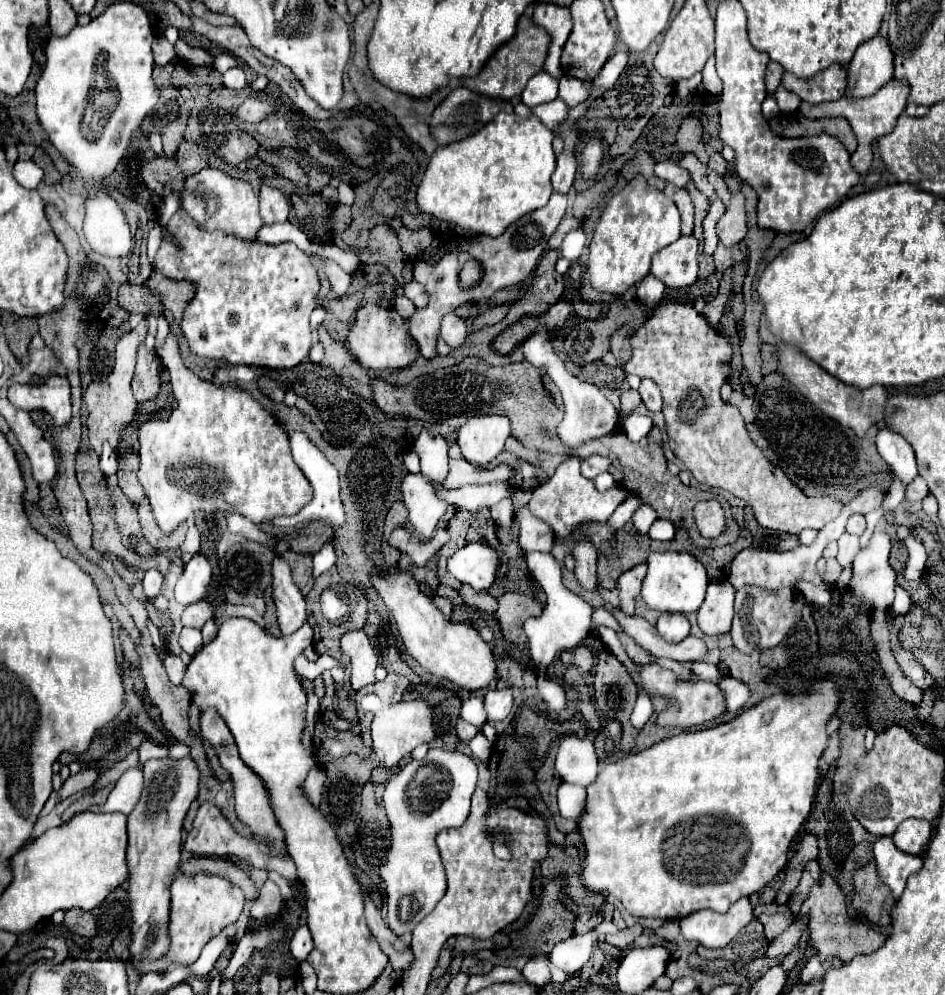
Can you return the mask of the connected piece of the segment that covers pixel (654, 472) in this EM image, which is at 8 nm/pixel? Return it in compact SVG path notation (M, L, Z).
M605 436L593 442L587 442L585 446L579 446L575 450L575 454L579 458L589 458L589 456L603 456L611 460L611 468L609 474L617 480L617 484L623 484L623 490L629 490L633 494L637 494L643 502L647 502L649 506L653 506L653 510L657 512L659 518L671 520L677 528L687 528L693 530L695 522L693 522L693 506L699 500L709 500L715 498L715 494L711 492L703 492L691 486L681 484L679 476L673 476L667 472L665 468L665 456L663 450L657 442L651 442L649 438L641 440L641 442L631 442L627 436Z

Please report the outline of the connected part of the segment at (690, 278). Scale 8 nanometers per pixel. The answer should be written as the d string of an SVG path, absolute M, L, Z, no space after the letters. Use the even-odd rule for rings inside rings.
M681 236L653 256L651 274L669 288L691 286L699 274L697 250L699 244L695 236Z

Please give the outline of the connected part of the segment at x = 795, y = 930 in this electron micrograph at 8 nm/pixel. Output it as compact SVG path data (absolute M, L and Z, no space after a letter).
M795 920L783 934L779 934L779 936L769 944L769 948L767 948L765 954L767 954L769 958L787 956L787 954L797 946L797 942L799 942L799 938L801 938L801 934L803 934L805 928L807 928L805 922Z

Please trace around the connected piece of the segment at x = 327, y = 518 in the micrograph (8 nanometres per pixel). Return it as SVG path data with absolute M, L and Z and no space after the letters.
M293 432L291 438L291 448L293 448L293 458L295 464L301 468L301 472L305 474L305 478L309 480L311 488L313 488L313 500L309 502L309 506L305 506L305 510L301 510L299 514L291 517L279 517L279 520L269 521L274 527L297 526L299 522L307 522L307 520L321 520L325 522L333 532L339 530L345 524L345 512L343 512L343 504L339 498L339 472L335 470L335 466L327 460L327 456L319 450L319 446L315 446L305 432Z

